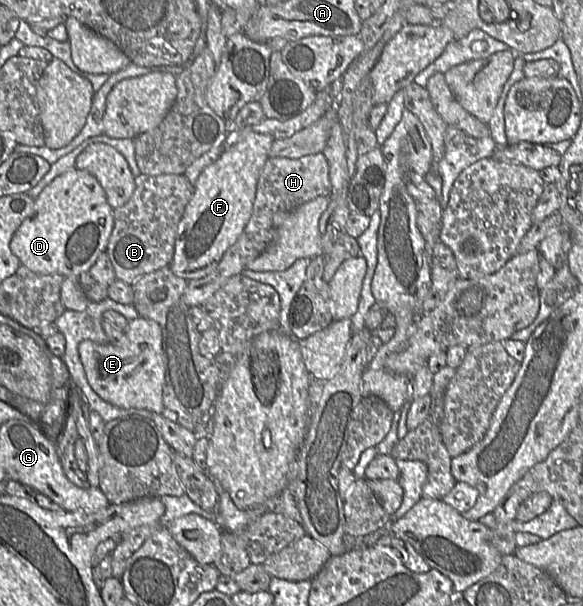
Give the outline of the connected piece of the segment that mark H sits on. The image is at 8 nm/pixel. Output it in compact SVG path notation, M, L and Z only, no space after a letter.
M322 153L299 159L269 158L260 172L252 215L244 230L207 276L187 282L183 301L189 307L201 306L230 277L242 273L247 264L257 258L269 246L273 237L273 217L277 212L293 210L319 196L329 196L331 189L329 164Z

